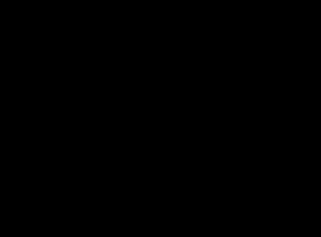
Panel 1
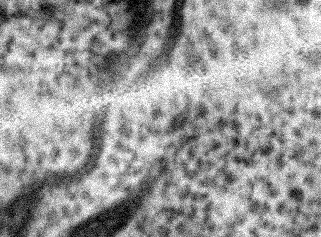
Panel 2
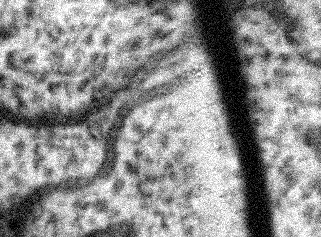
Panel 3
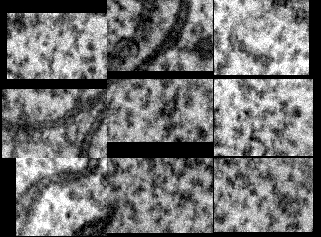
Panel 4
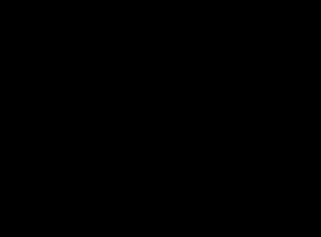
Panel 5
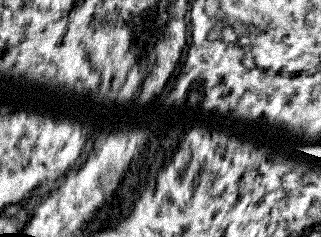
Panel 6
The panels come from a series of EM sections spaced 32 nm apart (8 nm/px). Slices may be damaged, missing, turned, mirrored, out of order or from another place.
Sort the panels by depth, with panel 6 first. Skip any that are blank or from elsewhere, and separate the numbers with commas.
6, 2, 4, 3

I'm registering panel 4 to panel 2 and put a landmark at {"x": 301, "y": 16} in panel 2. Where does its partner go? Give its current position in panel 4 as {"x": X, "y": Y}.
{"x": 300, "y": 6}

